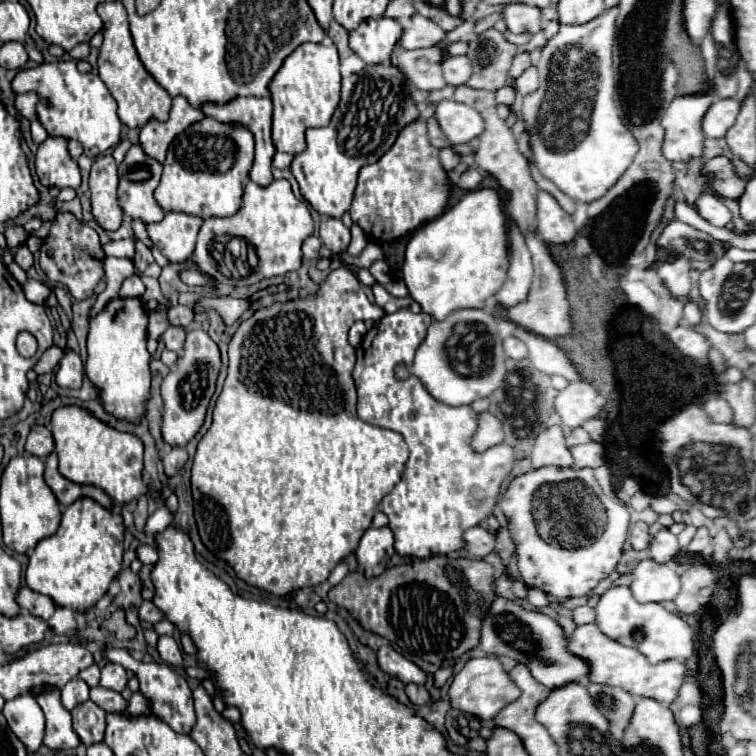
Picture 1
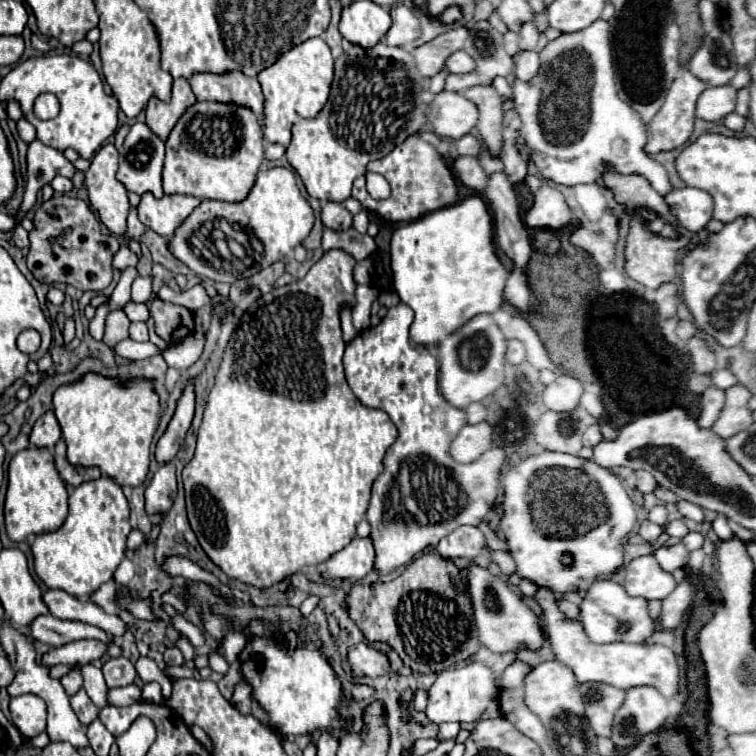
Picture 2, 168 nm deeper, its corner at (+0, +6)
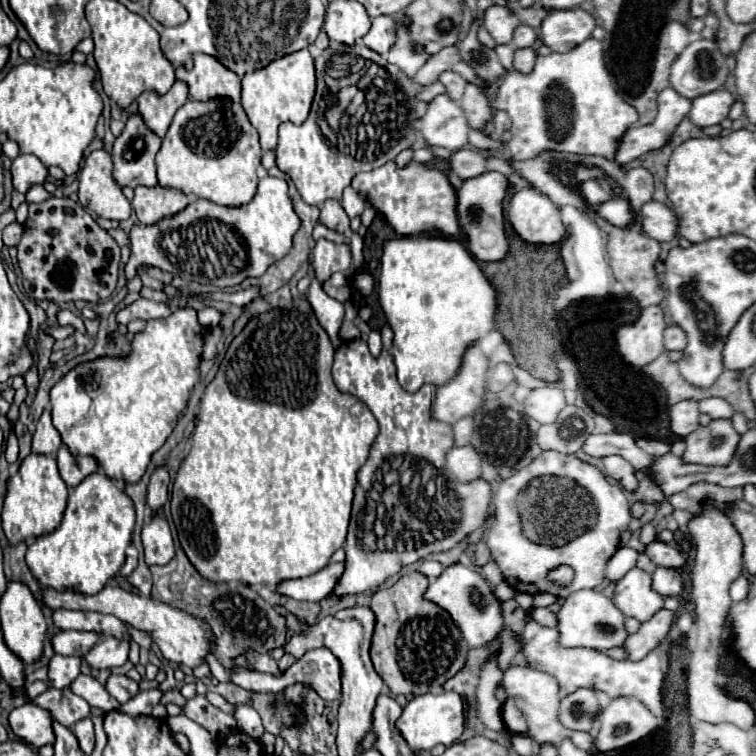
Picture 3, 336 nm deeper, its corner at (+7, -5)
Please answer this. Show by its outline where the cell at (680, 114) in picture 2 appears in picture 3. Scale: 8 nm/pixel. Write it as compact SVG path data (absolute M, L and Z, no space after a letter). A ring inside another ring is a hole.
M671 87L659 93L657 103L659 103L659 113L651 125L631 127L625 133L625 139L621 141L621 147L617 151L617 163L629 165L641 155L669 145L675 129L691 109L691 101L685 99L683 95L677 95L677 91L673 91Z

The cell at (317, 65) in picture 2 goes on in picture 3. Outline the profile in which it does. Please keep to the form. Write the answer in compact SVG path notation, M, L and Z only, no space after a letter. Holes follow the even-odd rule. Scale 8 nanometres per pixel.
M301 49L293 55L285 55L269 67L261 71L253 71L249 75L243 75L243 91L241 91L241 105L251 121L251 125L259 133L259 143L263 151L277 147L277 127L283 121L291 121L295 125L301 125L309 117L309 109L315 97L315 65L309 49Z

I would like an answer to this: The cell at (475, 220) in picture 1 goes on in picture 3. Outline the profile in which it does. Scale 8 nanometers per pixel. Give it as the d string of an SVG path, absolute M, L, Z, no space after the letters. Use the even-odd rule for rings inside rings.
M419 233L411 237L395 237L383 243L381 275L379 275L379 301L385 311L387 323L391 325L395 337L391 355L397 365L399 385L415 393L423 383L443 385L447 383L461 365L461 355L465 347L485 337L493 327L497 309L497 291L489 279L479 269L475 257L469 253L465 243L455 237L445 237L441 233Z

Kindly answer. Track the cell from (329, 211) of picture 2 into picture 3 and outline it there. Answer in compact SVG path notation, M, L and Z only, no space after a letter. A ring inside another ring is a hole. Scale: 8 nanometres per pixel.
M327 199L321 205L321 217L319 217L319 221L325 227L337 231L337 233L347 233L347 229L349 229L349 217L347 217L347 213L343 211L341 203L333 201L333 199Z

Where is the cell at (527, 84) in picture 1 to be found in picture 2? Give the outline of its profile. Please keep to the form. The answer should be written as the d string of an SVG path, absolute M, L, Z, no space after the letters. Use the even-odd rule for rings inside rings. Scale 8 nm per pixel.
M524 50L516 56L516 78L520 80L530 80L536 76L536 72L540 70L540 60L538 60L538 52L532 50Z

